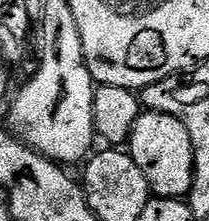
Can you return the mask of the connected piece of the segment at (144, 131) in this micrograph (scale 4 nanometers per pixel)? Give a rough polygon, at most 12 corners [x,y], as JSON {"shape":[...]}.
{"shape":[[146,110],[127,150],[154,196],[185,199],[191,133]]}

